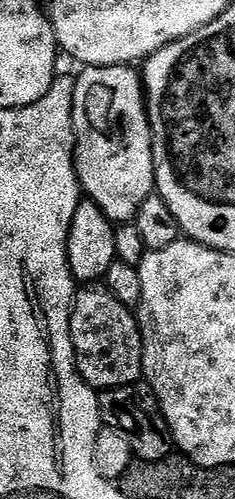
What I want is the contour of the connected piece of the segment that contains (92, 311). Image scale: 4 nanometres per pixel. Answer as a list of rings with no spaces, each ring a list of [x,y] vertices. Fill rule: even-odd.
[[[87,283],[76,292],[75,304],[71,306],[71,342],[75,348],[77,371],[91,389],[106,391],[140,384],[143,376],[143,340],[138,316],[129,307],[125,307],[125,303],[120,303],[106,284]]]

